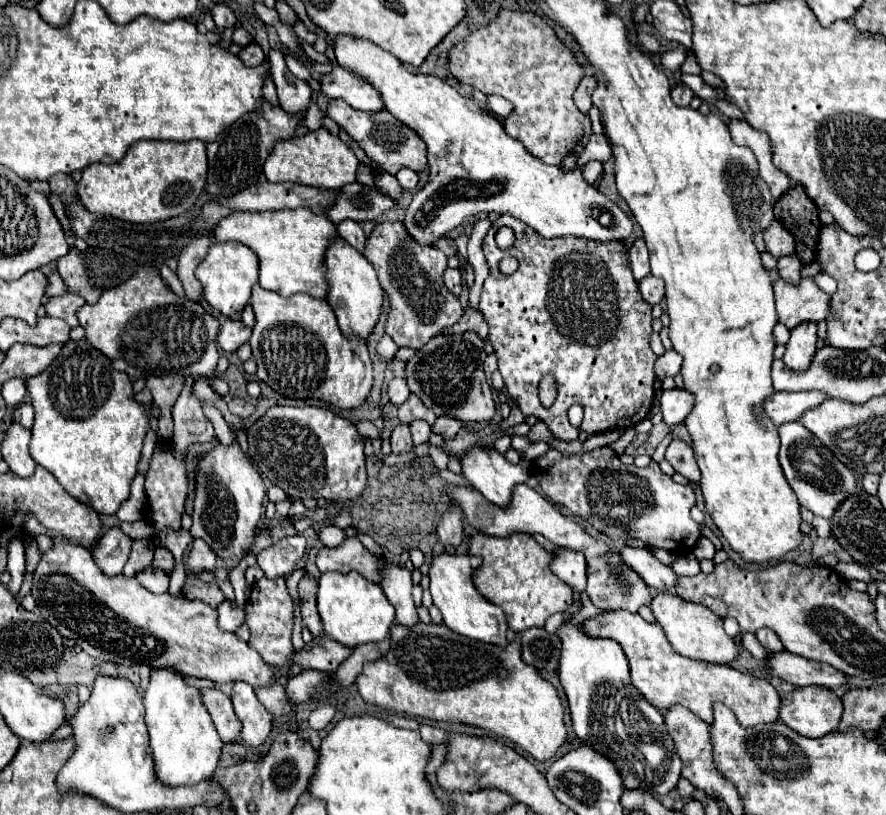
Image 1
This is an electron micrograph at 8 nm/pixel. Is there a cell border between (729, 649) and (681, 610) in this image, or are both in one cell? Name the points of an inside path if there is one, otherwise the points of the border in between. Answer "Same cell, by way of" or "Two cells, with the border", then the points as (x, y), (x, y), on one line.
Same cell, by way of (706, 628)

